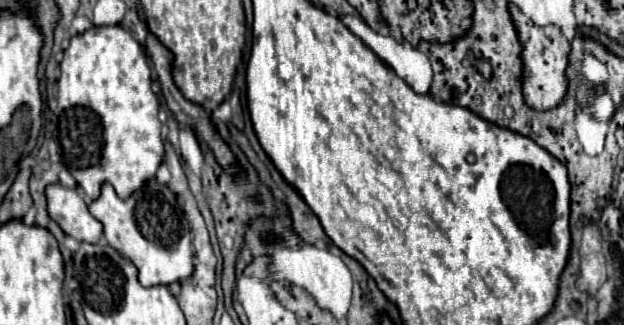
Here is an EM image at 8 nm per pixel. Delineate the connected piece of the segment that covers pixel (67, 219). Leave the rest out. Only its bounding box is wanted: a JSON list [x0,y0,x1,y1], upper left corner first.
[46,184,102,244]

